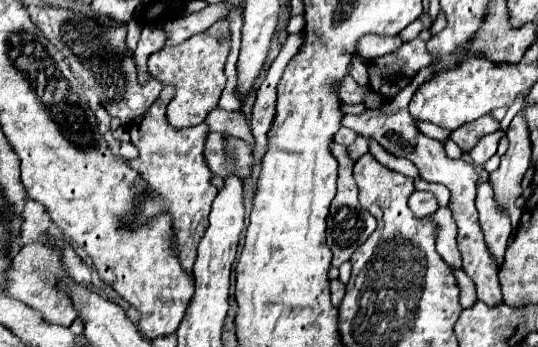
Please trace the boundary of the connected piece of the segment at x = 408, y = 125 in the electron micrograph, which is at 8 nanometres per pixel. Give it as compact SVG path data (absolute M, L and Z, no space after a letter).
M449 54L445 56L439 64L435 66L427 66L423 68L413 80L399 93L389 101L388 105L384 105L380 109L365 110L363 114L345 114L341 118L341 126L345 128L351 128L355 130L357 134L361 136L367 136L367 138L375 138L387 152L395 154L395 156L403 156L407 160L411 160L417 168L419 168L419 174L421 178L425 178L427 182L437 182L437 184L443 184L449 188L451 192L451 212L453 212L453 220L457 222L457 228L459 228L459 234L457 234L457 246L459 246L459 252L461 252L461 258L463 258L463 270L467 272L467 276L473 280L475 288L477 288L477 298L485 300L487 304L499 304L503 300L501 296L501 286L499 286L499 280L497 280L497 266L495 266L495 260L491 258L489 250L487 250L487 244L483 240L483 232L481 232L481 226L479 226L479 214L477 214L477 208L475 208L475 184L477 184L477 172L471 164L467 164L465 160L451 160L447 158L445 154L445 148L441 142L437 140L431 140L427 138L425 134L419 132L417 128L417 122L413 120L413 116L409 116L409 100L413 98L413 92L417 90L425 80L433 78L435 72L441 72L443 68L453 68L457 64L461 56L459 54Z

